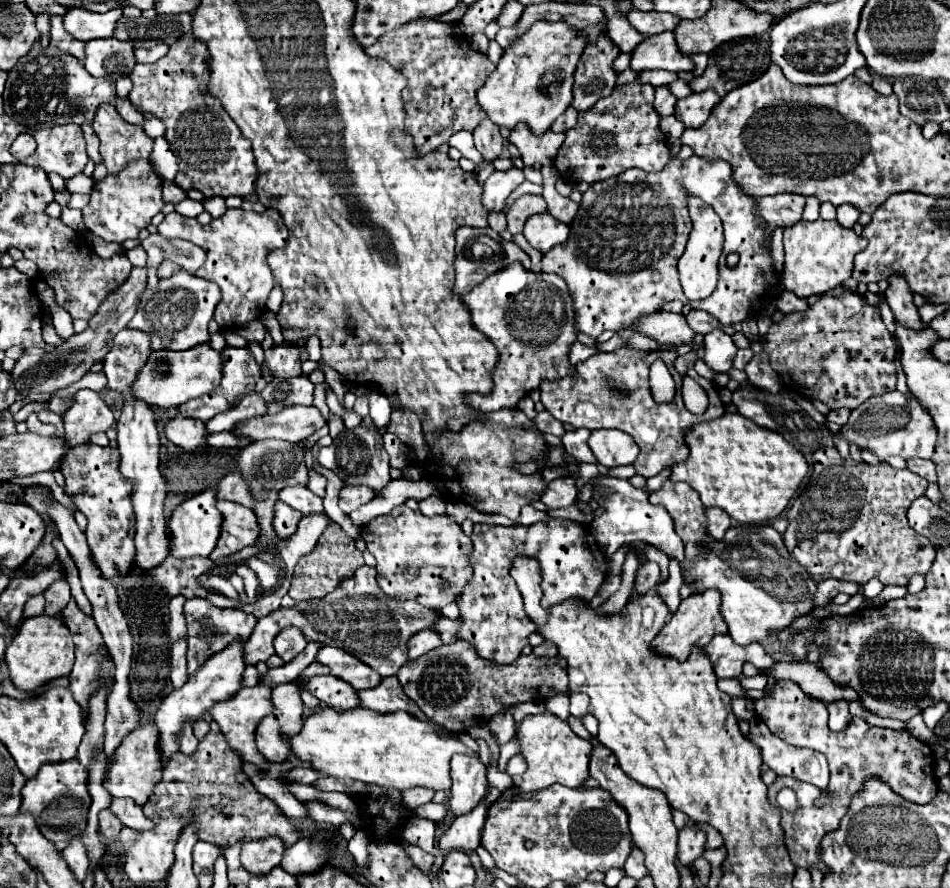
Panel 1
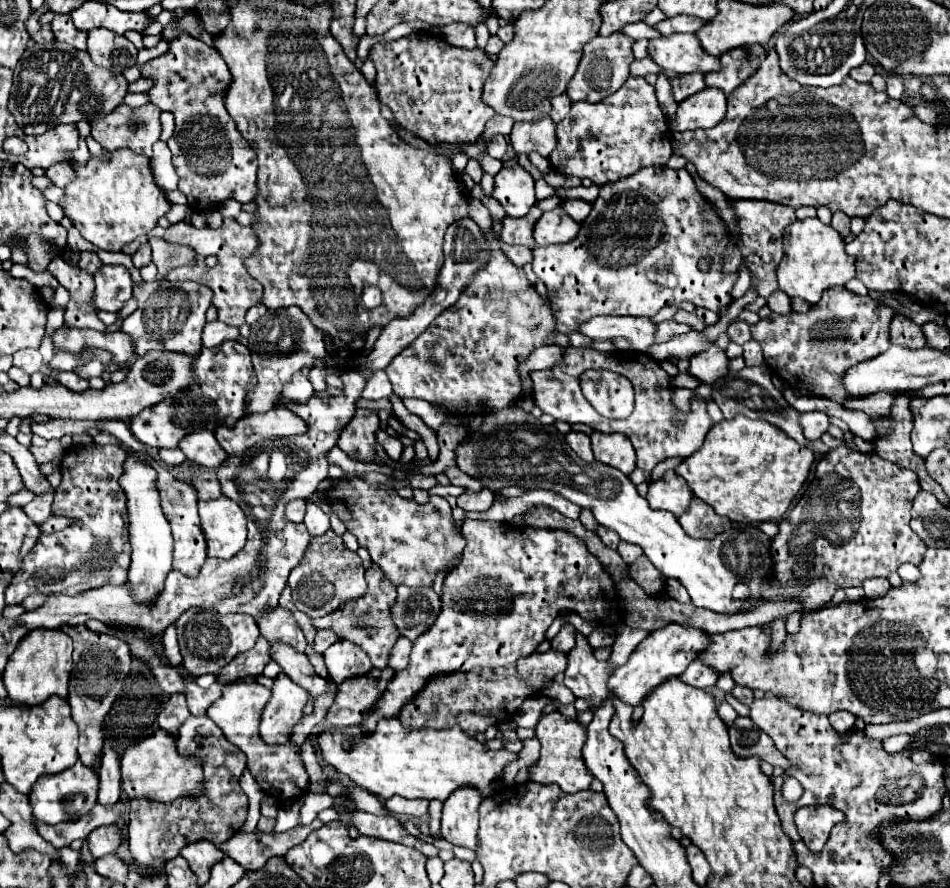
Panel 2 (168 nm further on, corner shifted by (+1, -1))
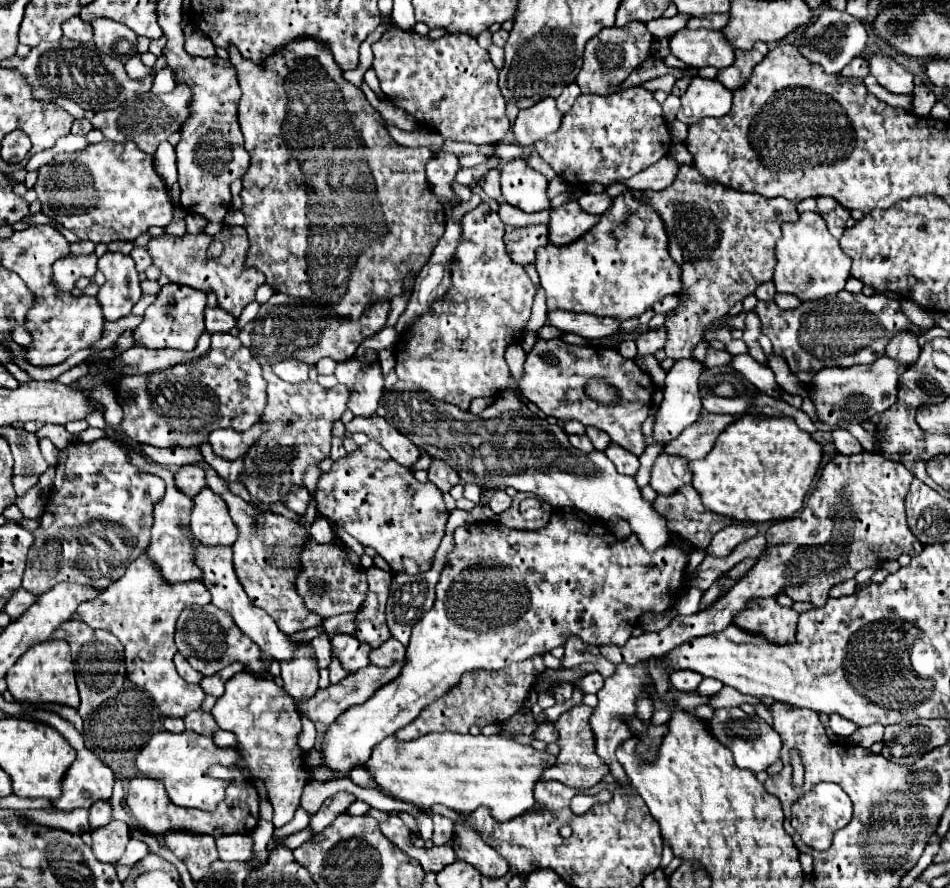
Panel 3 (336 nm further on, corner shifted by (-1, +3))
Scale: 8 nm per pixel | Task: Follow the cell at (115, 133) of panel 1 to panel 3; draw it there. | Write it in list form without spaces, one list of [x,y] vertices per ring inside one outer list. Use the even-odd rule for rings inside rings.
[[[176,84],[176,88],[168,94],[144,94],[140,98],[134,98],[132,102],[124,102],[122,106],[114,108],[114,110],[104,110],[104,112],[96,112],[92,118],[94,128],[98,128],[104,138],[112,140],[112,142],[136,142],[140,146],[140,150],[154,154],[158,144],[168,140],[168,136],[172,132],[180,132],[182,124],[188,120],[190,116],[190,100],[192,100],[192,92],[188,86],[184,84]]]

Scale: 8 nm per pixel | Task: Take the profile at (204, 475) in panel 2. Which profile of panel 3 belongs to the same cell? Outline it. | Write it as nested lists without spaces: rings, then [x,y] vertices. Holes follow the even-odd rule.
[[[184,466],[176,470],[174,484],[182,494],[194,498],[204,488],[204,472],[196,470],[196,466]]]

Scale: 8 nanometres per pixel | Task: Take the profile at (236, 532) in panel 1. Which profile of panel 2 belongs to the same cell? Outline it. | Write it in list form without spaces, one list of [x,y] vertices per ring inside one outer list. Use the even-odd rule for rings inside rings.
[[[230,498],[200,502],[202,530],[208,542],[208,556],[232,558],[246,544],[246,516]]]

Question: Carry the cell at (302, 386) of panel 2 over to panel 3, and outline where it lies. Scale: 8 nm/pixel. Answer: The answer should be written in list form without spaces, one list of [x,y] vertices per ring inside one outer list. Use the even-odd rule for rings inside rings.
[[[290,358],[290,360],[276,362],[272,368],[286,382],[304,382],[304,380],[308,380],[308,366],[304,362],[298,362],[298,360]]]

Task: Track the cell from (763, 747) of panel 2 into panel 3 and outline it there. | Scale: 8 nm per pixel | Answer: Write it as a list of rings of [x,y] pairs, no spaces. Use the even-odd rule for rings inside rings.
[[[720,708],[706,722],[708,722],[708,730],[712,732],[712,736],[734,754],[734,762],[736,762],[738,768],[762,772],[772,762],[776,762],[780,758],[780,748],[782,748],[780,736],[776,734],[776,730],[772,726],[768,726],[758,716],[748,716],[740,708]]]

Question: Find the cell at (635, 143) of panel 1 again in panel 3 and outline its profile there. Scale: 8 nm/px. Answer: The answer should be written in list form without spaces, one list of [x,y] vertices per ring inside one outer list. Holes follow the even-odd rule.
[[[636,86],[636,88],[628,88],[624,92],[610,94],[610,96],[580,94],[572,110],[564,116],[560,130],[536,142],[534,148],[566,184],[584,186],[584,184],[598,182],[602,186],[610,186],[614,182],[632,178],[634,174],[646,170],[648,166],[658,162],[662,156],[666,156],[670,150],[670,134],[662,118],[662,106],[654,100],[652,92]]]

